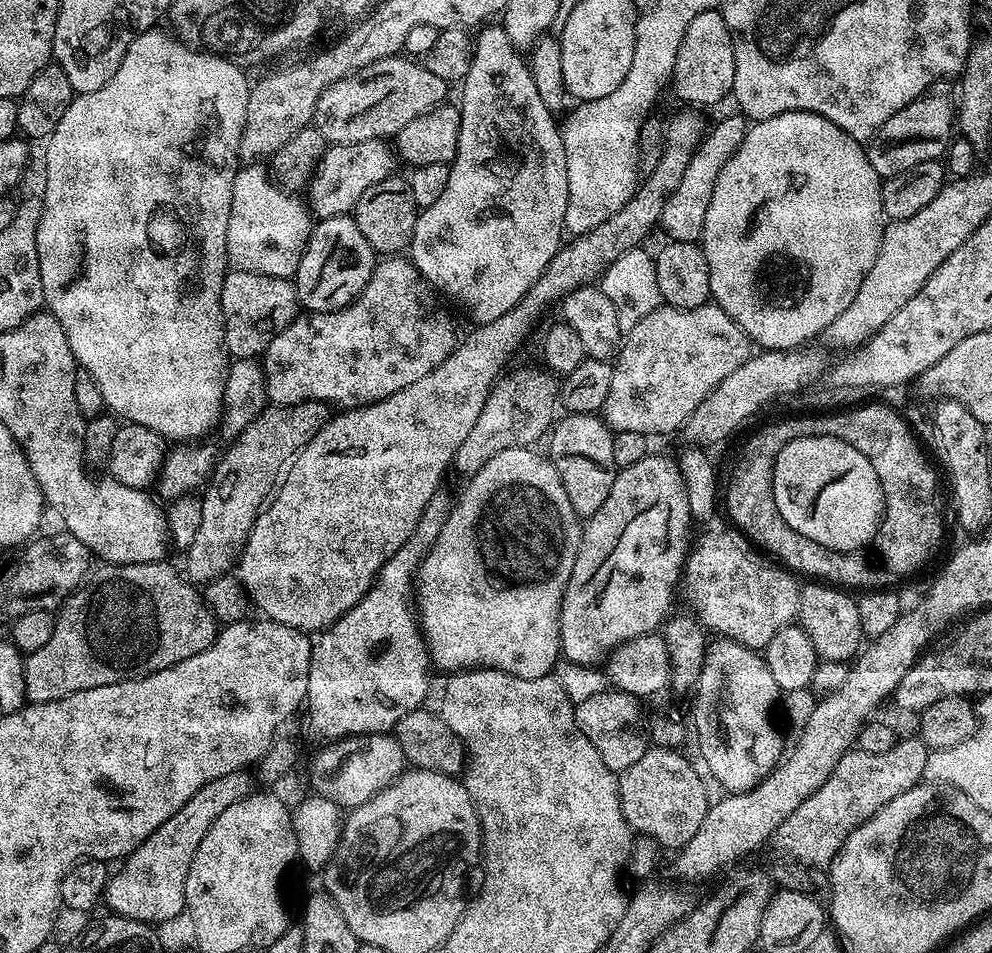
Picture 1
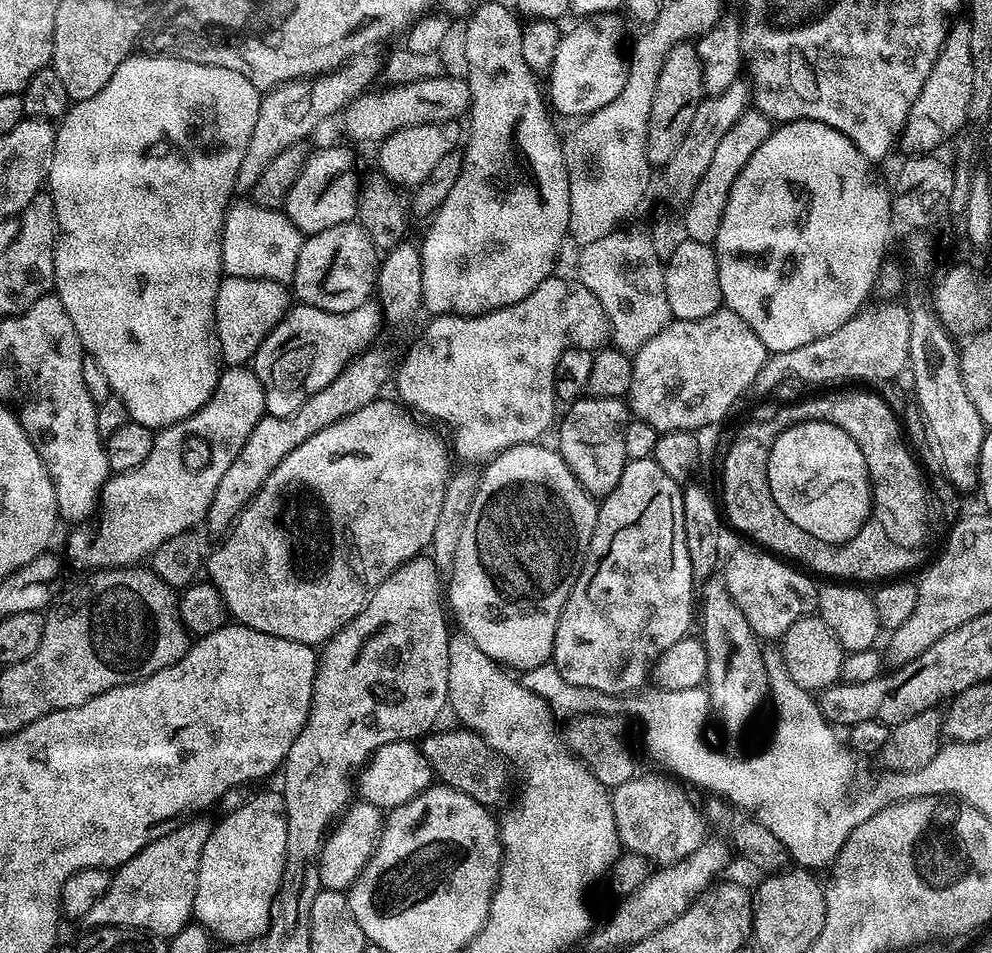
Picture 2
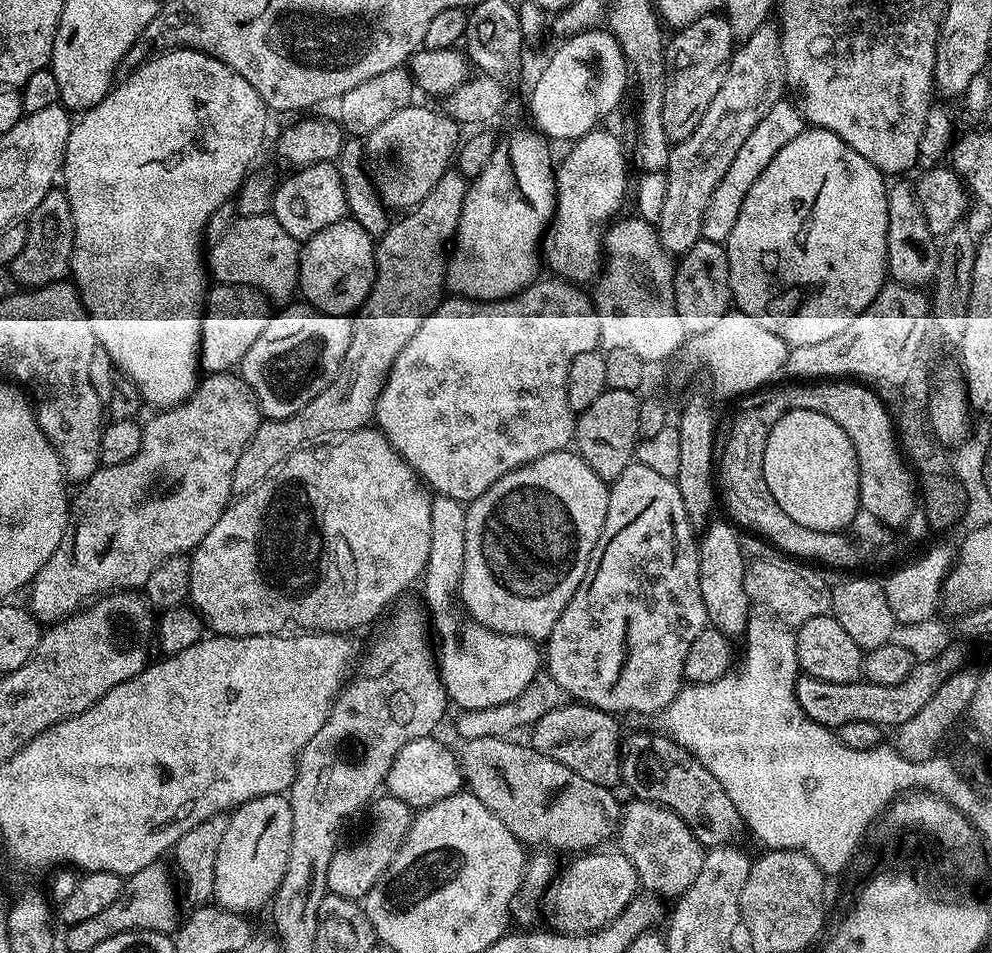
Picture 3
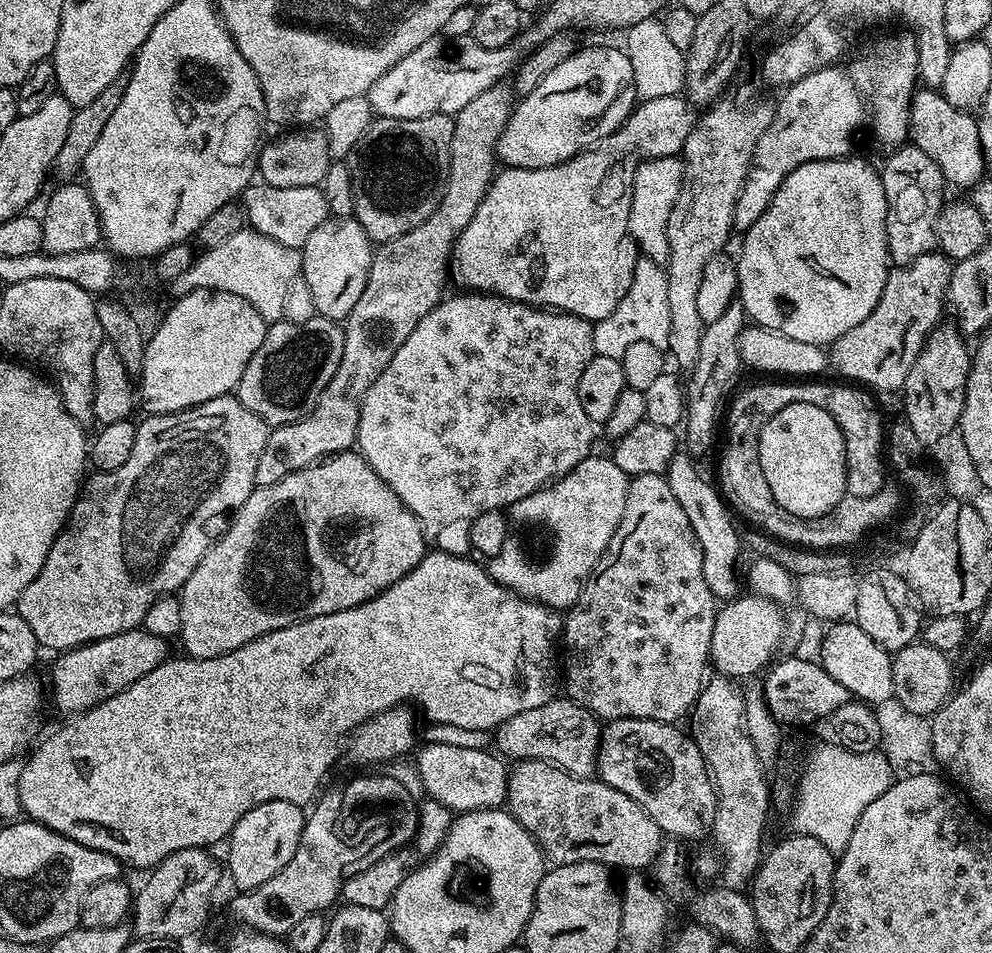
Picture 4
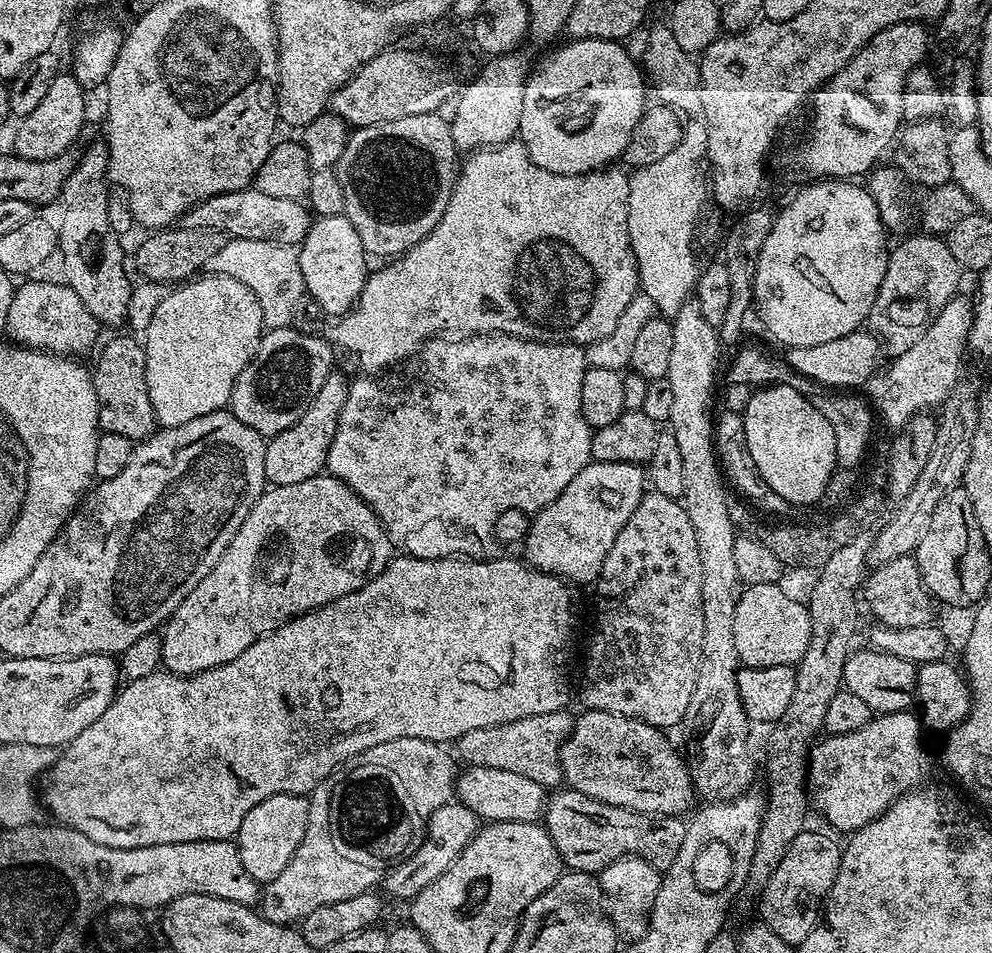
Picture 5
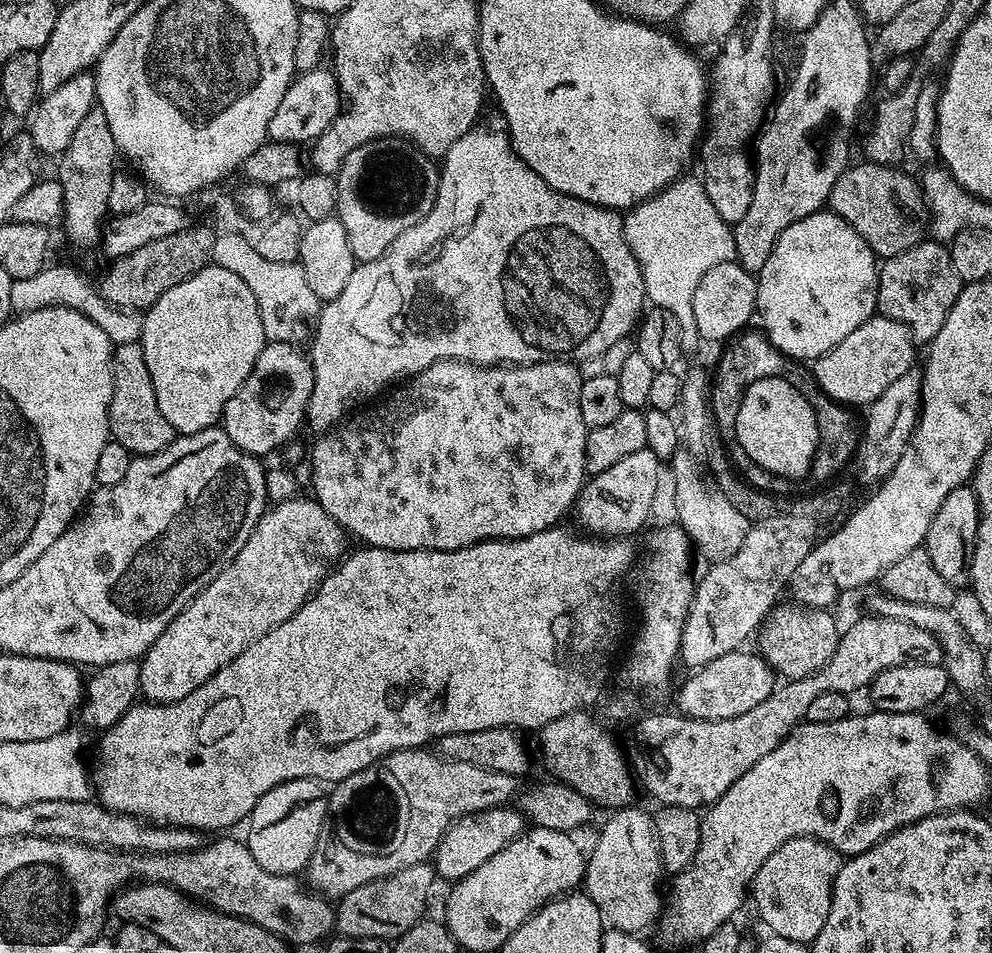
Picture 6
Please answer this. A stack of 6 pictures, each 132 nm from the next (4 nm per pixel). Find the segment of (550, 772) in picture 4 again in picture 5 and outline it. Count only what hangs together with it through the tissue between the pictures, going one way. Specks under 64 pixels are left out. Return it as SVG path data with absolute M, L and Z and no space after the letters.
M556 790L547 797L542 823L554 846L558 846L558 854L565 865L577 872L593 874L598 874L610 866L610 862L623 856L642 858L663 874L674 858L678 858L682 838L686 838L688 829L687 823L679 816L654 816L622 806L610 806L598 802L598 798L590 798L585 792L571 790Z

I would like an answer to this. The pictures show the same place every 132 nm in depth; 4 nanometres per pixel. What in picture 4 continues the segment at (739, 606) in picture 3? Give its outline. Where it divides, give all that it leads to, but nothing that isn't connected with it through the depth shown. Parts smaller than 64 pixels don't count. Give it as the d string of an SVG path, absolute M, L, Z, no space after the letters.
M678 450L674 458L670 458L666 479L674 498L678 498L678 506L686 510L686 518L690 518L690 526L702 550L702 574L706 578L706 586L710 586L717 601L727 602L738 592L736 559L742 554L740 532L732 525L733 513L724 497L720 495L717 485L707 484L703 474L696 469L695 463L697 464L697 461L687 451Z

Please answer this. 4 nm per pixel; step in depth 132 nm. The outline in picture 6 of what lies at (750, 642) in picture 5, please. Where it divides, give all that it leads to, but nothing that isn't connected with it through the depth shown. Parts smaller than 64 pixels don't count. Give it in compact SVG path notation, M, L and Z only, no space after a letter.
M795 602L787 603L781 603L768 613L768 619L758 632L758 652L772 668L773 673L781 677L784 675L788 680L797 680L806 674L814 674L832 657L842 632L839 627L836 629L836 620L831 616L831 611L805 608Z

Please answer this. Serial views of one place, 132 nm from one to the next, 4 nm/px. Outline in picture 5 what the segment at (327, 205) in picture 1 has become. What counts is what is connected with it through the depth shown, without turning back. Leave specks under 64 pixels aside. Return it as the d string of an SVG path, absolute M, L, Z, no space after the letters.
M249 186L233 192L215 192L210 198L200 200L184 213L182 224L194 230L218 230L233 240L250 238L299 246L304 243L313 219L307 203L290 198L274 198L255 186Z

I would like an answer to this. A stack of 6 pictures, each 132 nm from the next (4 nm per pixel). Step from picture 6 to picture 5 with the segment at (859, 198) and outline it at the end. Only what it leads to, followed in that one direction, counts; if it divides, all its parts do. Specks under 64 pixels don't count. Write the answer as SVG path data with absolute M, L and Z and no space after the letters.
M877 166L868 173L866 187L878 206L878 214L889 233L908 234L915 229L912 228L915 224L920 224L921 233L943 237L954 226L958 226L962 218L970 218L974 214L972 199L957 184L949 182L936 187L925 187L920 191L908 183L897 168L884 167Z

